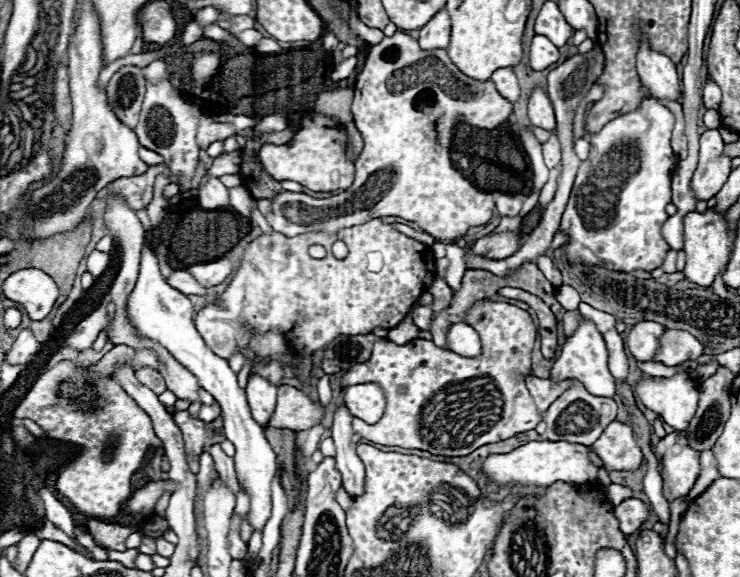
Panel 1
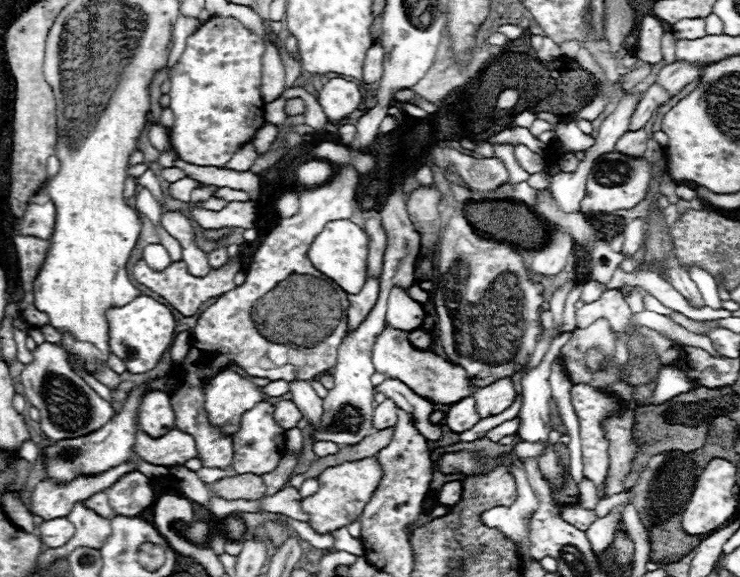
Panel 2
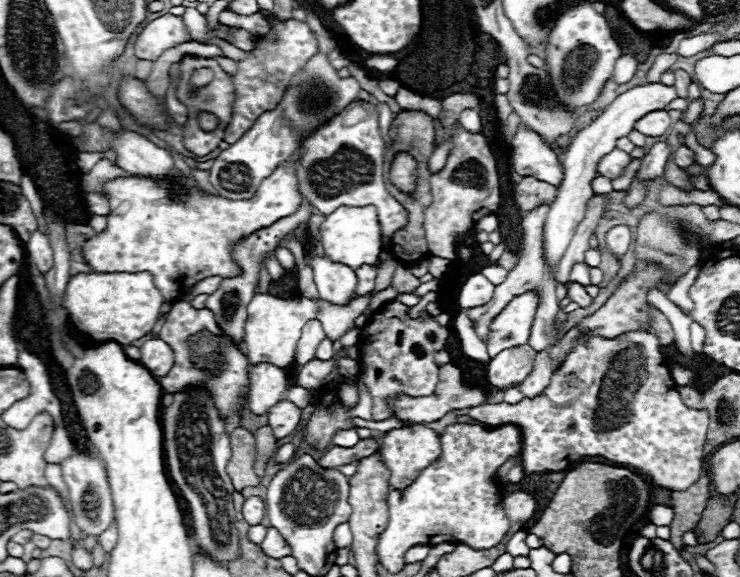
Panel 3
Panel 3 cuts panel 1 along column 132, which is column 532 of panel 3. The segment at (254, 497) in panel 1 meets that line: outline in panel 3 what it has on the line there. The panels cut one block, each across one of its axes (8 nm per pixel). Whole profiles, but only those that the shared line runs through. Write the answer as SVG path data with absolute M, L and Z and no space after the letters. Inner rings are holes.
M524 292L516 296L490 324L490 340L486 344L490 358L506 348L528 344L532 322L536 316L540 296L538 292Z

